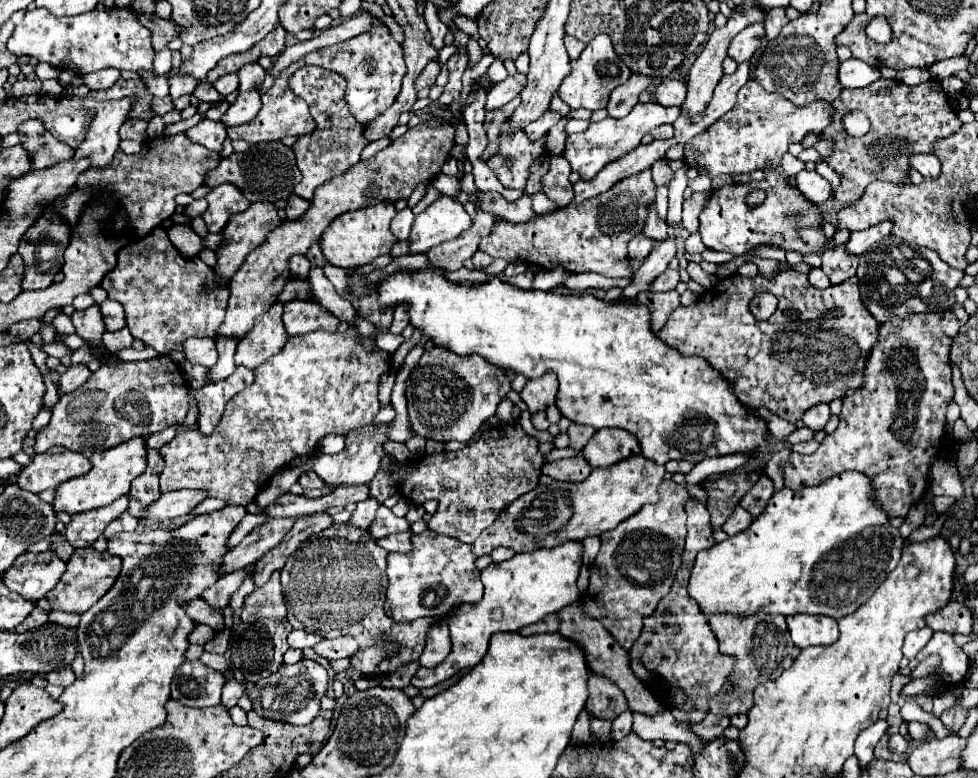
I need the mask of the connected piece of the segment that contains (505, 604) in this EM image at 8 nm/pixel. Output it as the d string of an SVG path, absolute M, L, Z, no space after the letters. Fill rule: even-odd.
M567 542L551 550L541 548L529 554L517 554L501 564L489 564L481 572L481 582L485 586L481 602L463 604L459 610L451 610L451 614L447 614L452 644L449 656L435 668L419 668L411 684L415 688L429 688L451 678L463 668L473 668L483 660L491 634L519 632L521 628L543 620L547 614L555 614L563 606L579 600L577 576L581 568L581 552L581 542Z

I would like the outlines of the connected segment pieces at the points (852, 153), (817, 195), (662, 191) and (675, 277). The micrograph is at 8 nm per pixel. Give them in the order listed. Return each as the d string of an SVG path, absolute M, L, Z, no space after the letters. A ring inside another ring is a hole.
M879 78L871 86L857 89L843 89L841 96L833 103L835 118L823 138L835 140L835 154L825 160L841 178L835 190L835 200L851 204L863 196L863 190L875 180L905 182L909 170L909 156L913 152L931 152L939 138L953 134L961 122L949 104L949 96L943 92L937 80L927 80L919 86L907 86L897 80ZM851 110L861 110L871 120L871 130L863 138L853 138L843 128L843 116Z
M801 170L797 174L797 188L813 204L823 204L831 196L831 184L823 176L819 176L815 170L813 172Z
M659 186L657 188L657 212L659 212L659 218L666 221L668 211L668 187Z
M665 270L653 284L651 290L655 292L667 292L667 290L675 290L675 286L679 284L679 270Z

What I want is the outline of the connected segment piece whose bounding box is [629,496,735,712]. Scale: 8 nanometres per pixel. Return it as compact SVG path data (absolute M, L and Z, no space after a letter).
M691 496L685 504L685 512L689 516L687 518L687 530L689 532L687 532L685 550L681 556L683 564L677 570L677 578L675 578L671 592L659 602L655 614L645 618L643 632L641 632L639 640L633 644L629 656L639 656L639 660L645 664L647 670L655 672L657 676L661 676L669 684L681 686L687 692L687 696L691 698L691 702L695 704L695 710L707 712L709 710L707 708L709 698L721 690L723 682L731 674L735 658L723 656L719 652L717 638L715 638L713 630L709 628L705 614L701 612L699 604L687 596L689 574L691 574L697 552L705 550L707 546L713 546L715 540L713 540L713 526L709 522L709 512L707 512L707 506L703 502L699 502L697 498Z

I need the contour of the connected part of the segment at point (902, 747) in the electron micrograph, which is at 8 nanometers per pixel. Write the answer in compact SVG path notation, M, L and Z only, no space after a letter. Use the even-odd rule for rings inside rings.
M893 735L888 743L888 748L891 753L903 753L913 742L906 739L900 739L900 735Z

